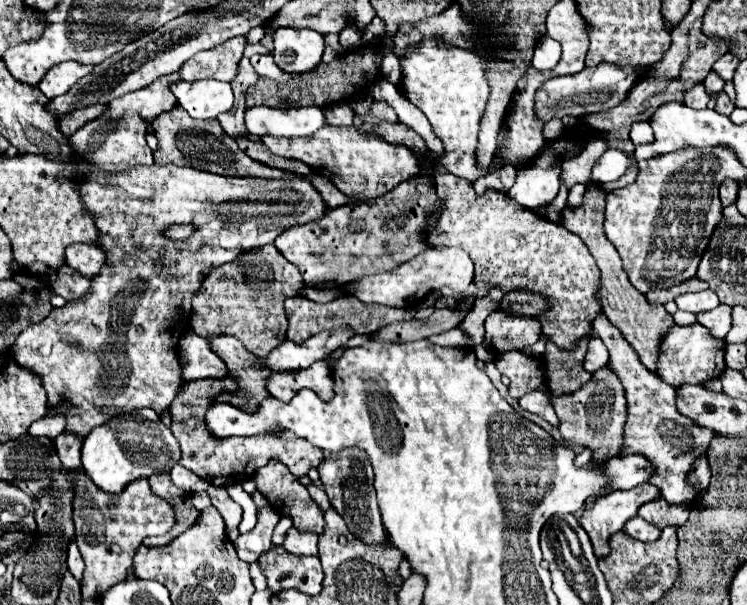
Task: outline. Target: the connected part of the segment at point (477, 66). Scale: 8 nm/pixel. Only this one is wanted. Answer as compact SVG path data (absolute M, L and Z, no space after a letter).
M420 42L420 46L406 52L402 62L404 74L404 96L418 106L430 120L434 134L444 142L444 166L456 176L464 176L470 182L476 182L480 176L500 170L504 164L492 164L488 168L476 168L476 136L480 130L480 120L484 116L486 102L490 98L490 86L486 70L492 72L512 72L516 62L500 56L478 56L466 50L460 50L450 44Z

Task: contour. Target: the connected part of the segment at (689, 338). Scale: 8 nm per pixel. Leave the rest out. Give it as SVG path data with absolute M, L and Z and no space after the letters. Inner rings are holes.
M702 324L694 326L674 326L670 332L662 338L660 344L660 360L658 360L658 376L668 382L670 386L678 388L680 384L704 384L708 378L718 376L724 372L726 362L724 362L724 340L714 338L710 330ZM720 352L720 370L716 364L716 356Z

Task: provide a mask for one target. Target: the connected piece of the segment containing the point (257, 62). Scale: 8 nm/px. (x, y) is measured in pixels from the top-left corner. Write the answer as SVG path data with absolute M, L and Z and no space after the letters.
M256 54L250 58L250 62L252 62L254 70L256 70L260 76L270 78L270 80L274 80L274 82L290 82L290 80L292 80L292 76L290 76L290 74L288 74L288 76L284 76L284 72L274 64L272 57L273 56L271 54Z

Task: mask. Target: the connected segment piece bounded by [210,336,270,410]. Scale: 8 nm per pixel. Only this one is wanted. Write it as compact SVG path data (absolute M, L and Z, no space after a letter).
M232 336L212 340L210 346L218 356L222 356L222 360L228 364L230 376L236 378L240 386L236 394L222 394L220 400L244 410L254 410L258 402L268 396L266 378L270 376L270 370Z

